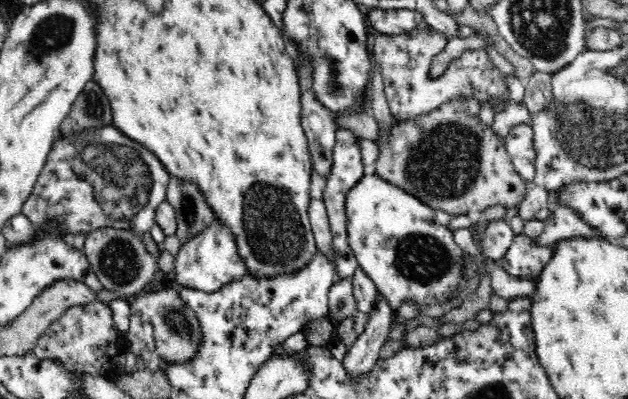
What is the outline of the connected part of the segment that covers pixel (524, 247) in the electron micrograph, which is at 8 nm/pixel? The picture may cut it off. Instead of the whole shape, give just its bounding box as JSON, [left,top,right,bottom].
[501,234,551,280]

